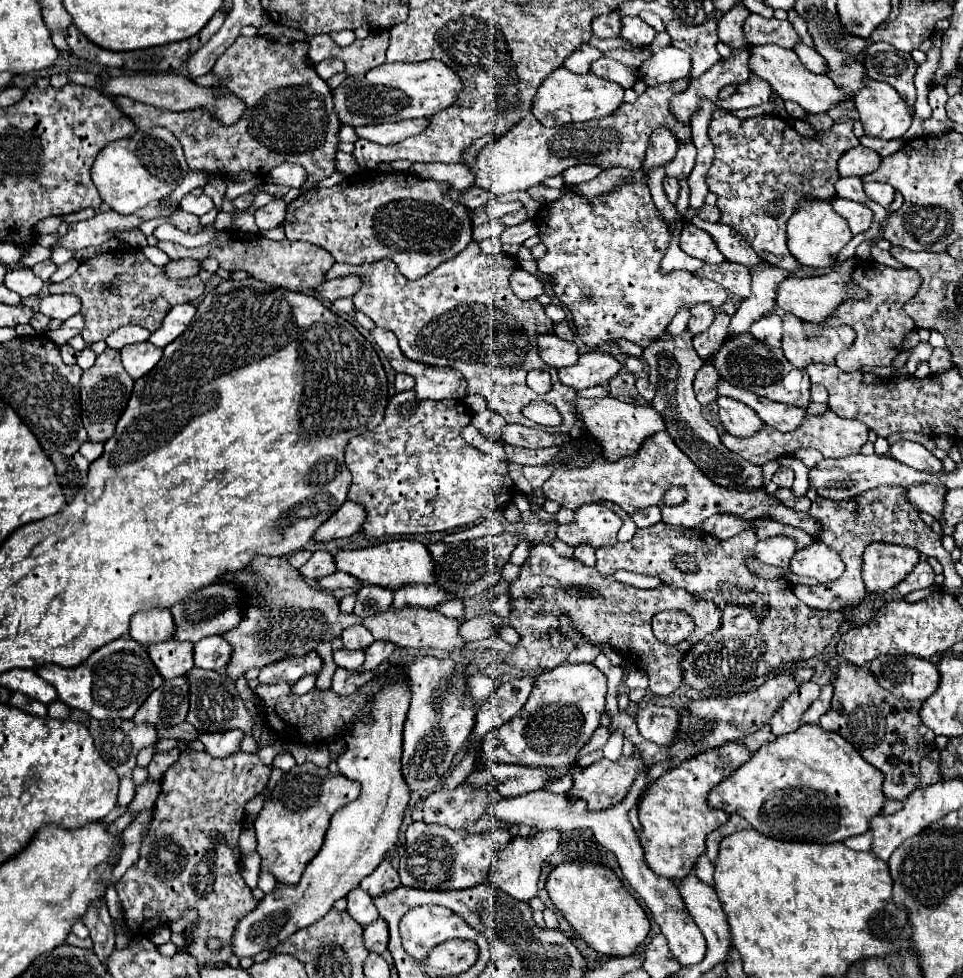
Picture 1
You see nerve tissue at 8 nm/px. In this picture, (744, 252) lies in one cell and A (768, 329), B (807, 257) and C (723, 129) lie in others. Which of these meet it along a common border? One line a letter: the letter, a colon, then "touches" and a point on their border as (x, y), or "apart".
A: apart
B: apart
C: touches (742, 237)

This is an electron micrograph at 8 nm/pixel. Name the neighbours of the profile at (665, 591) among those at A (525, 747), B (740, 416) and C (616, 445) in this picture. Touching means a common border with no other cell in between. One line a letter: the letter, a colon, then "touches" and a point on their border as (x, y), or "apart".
A: touches (553, 667)
B: apart
C: apart

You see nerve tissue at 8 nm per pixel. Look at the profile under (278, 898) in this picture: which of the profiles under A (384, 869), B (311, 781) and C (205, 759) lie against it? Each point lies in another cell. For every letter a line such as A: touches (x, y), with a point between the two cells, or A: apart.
A: touches (372, 871)
B: touches (326, 830)
C: touches (238, 923)

